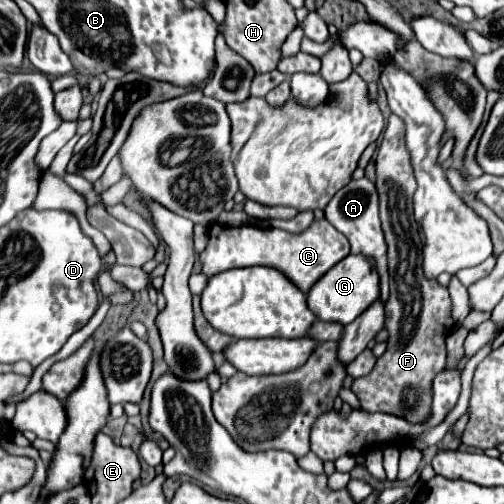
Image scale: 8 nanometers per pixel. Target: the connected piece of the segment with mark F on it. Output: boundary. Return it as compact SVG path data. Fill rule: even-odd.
M394 113L388 119L382 145L376 157L376 189L380 197L380 219L382 231L388 245L388 269L390 269L390 297L386 305L386 329L390 333L388 347L382 357L378 357L370 375L354 379L352 391L360 399L362 409L368 413L390 413L402 417L404 421L416 425L426 423L432 409L432 379L446 367L446 337L454 327L452 319L452 301L448 295L448 287L440 285L436 279L428 281L422 273L422 243L418 235L418 225L412 213L412 195L416 191L414 169L410 163L410 153L404 141L404 121Z

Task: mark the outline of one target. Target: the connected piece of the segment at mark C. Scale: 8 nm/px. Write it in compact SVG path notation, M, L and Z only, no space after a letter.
M326 219L312 221L312 225L302 233L288 233L274 227L258 227L258 225L242 225L242 227L210 227L210 239L206 249L200 253L202 273L212 277L220 271L228 271L232 267L252 267L266 265L282 271L302 293L308 293L310 287L338 261L342 261L350 253L348 239L336 231Z

